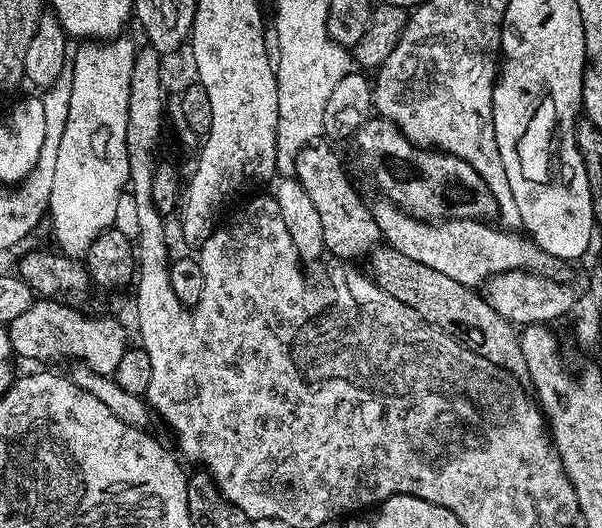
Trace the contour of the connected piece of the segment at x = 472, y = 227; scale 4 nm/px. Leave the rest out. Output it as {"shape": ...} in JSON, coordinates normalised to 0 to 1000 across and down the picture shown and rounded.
{"shape":[[[641,379],[621,384],[616,405],[626,417],[626,432],[641,464],[666,477],[666,485],[679,485],[679,492],[693,492],[693,500],[706,500],[713,508],[726,508],[726,515],[739,515],[739,523],[752,523],[759,538],[796,545],[821,519],[847,519],[857,511],[909,515],[919,504],[917,491],[880,449],[854,451],[849,445],[854,441],[821,436],[802,417],[704,417],[676,405],[666,392]]]}

